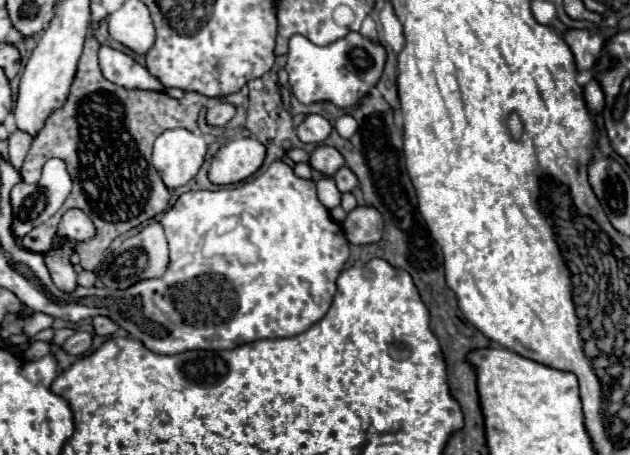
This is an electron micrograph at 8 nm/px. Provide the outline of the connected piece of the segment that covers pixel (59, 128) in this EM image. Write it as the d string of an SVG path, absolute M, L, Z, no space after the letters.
M86 38L72 82L72 94L50 120L50 142L32 142L24 166L20 168L24 182L36 182L48 158L64 158L68 162L68 172L74 182L72 194L58 214L22 238L22 246L32 252L50 250L62 214L68 208L82 208L96 226L96 238L76 250L84 270L94 270L102 262L104 250L116 236L166 210L170 194L152 166L152 144L166 130L186 128L192 132L198 128L198 112L208 102L208 98L196 92L188 92L182 100L176 100L152 90L122 88L102 76L96 60L98 48L96 38Z

